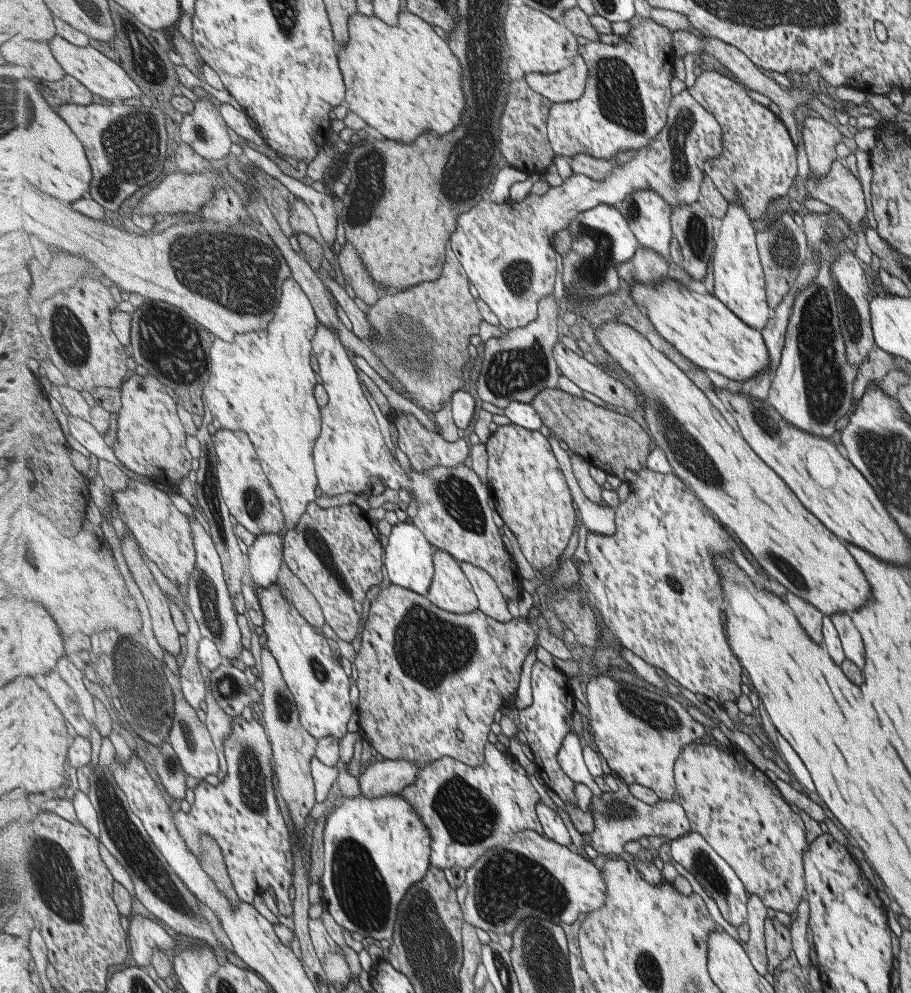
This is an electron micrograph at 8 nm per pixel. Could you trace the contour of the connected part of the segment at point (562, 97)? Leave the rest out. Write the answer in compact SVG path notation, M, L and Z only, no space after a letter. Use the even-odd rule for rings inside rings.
M578 54L577 62L557 73L529 73L525 79L535 92L554 103L573 102L585 94L589 71L586 60Z

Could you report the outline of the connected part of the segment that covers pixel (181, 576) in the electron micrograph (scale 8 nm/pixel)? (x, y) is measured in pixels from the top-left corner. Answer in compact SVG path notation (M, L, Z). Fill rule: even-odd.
M133 481L122 491L114 494L113 501L133 537L139 541L143 554L156 562L163 574L173 583L183 586L195 570L197 555L192 535L190 517L177 510L168 491L143 481Z

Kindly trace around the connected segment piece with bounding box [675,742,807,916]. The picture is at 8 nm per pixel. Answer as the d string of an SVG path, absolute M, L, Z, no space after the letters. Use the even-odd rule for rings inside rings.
M707 743L688 744L676 763L677 802L687 813L691 821L691 831L701 838L729 865L737 878L742 882L744 890L757 896L761 904L774 911L792 915L799 901L806 899L802 856L807 850L805 828L801 818L791 812L791 808L783 802L781 794L771 788L767 778L757 770L749 768L737 748L720 750Z

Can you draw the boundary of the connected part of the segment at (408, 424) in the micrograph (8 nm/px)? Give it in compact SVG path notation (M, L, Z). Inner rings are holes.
M392 412L388 417L395 425L398 433L397 446L410 462L410 466L417 473L431 470L434 466L459 466L469 458L471 444L464 439L449 442L441 433L425 428L414 414Z

